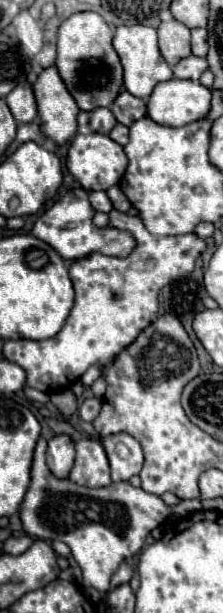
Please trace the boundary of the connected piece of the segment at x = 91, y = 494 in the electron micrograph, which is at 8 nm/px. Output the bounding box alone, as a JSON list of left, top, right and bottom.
[20,437,200,595]

